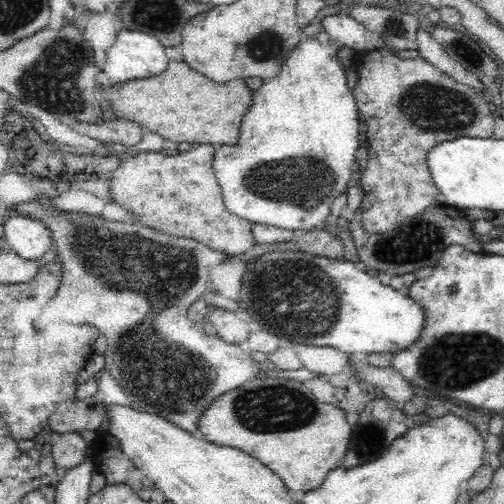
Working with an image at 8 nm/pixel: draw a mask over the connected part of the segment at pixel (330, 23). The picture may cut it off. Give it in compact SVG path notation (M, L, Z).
M330 14L322 18L322 26L341 46L348 46L357 52L366 52L372 48L383 46L382 37L354 20L350 15Z

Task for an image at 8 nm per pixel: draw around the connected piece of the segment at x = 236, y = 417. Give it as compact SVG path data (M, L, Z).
M270 375L263 379L252 378L248 383L220 394L208 404L196 426L208 442L236 448L256 457L282 479L288 495L297 500L300 494L320 488L328 472L342 463L354 430L344 414L344 410L316 399L302 382Z

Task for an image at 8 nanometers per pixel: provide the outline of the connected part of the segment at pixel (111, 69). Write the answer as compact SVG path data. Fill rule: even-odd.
M120 30L116 40L106 51L102 72L111 85L124 84L133 79L148 79L150 76L160 75L168 66L169 59L164 51L165 46L155 37L136 30Z

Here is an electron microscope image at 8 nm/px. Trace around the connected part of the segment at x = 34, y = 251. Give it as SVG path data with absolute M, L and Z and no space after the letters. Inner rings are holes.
M12 214L4 226L3 238L24 260L38 260L50 250L50 232L40 221Z

